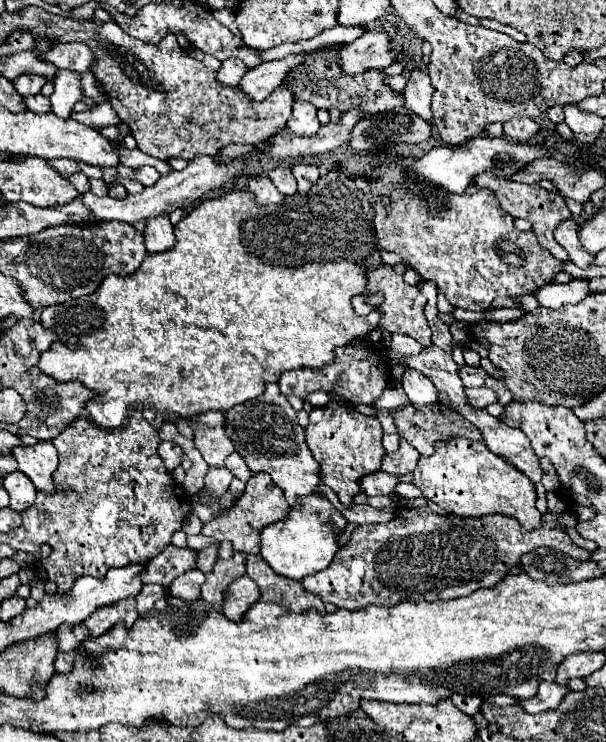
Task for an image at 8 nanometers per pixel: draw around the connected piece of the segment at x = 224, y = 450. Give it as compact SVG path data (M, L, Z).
M204 412L190 420L194 444L208 466L224 466L226 456L234 452L234 444L226 434L224 412Z

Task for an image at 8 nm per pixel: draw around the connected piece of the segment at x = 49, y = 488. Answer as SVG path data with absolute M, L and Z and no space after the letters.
M52 442L18 446L12 450L12 456L18 460L18 470L32 480L38 492L46 496L56 494L54 472L58 468L58 452Z

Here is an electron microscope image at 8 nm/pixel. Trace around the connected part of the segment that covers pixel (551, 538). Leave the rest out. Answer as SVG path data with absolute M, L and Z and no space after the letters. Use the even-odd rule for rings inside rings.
M400 508L390 522L384 524L362 524L352 532L352 538L346 546L342 546L332 564L324 572L316 572L302 580L302 586L318 594L322 602L330 602L338 608L360 610L368 604L374 606L394 606L400 602L434 602L434 600L450 600L458 596L468 596L478 588L488 588L500 582L510 568L520 566L520 558L534 548L554 548L570 554L576 560L588 560L590 552L578 548L564 530L542 526L538 530L524 530L516 520L508 516L488 516L484 520L478 518L462 518L456 514L436 514L430 508Z

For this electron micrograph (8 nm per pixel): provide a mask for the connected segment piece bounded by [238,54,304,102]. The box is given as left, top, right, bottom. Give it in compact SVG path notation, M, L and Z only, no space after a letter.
M302 54L288 56L284 60L272 60L272 62L262 62L260 66L248 70L244 78L240 80L238 88L250 96L256 102L262 102L268 94L272 94L282 82L288 70L298 66L304 60Z

